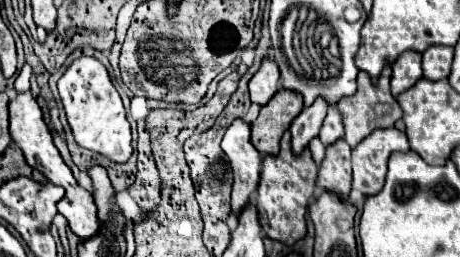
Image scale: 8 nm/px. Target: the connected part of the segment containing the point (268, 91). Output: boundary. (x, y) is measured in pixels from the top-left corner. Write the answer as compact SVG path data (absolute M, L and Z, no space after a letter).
M265 59L261 69L253 75L253 79L249 81L249 93L251 93L251 101L257 103L259 107L267 105L269 99L281 89L279 85L279 69L271 59Z

